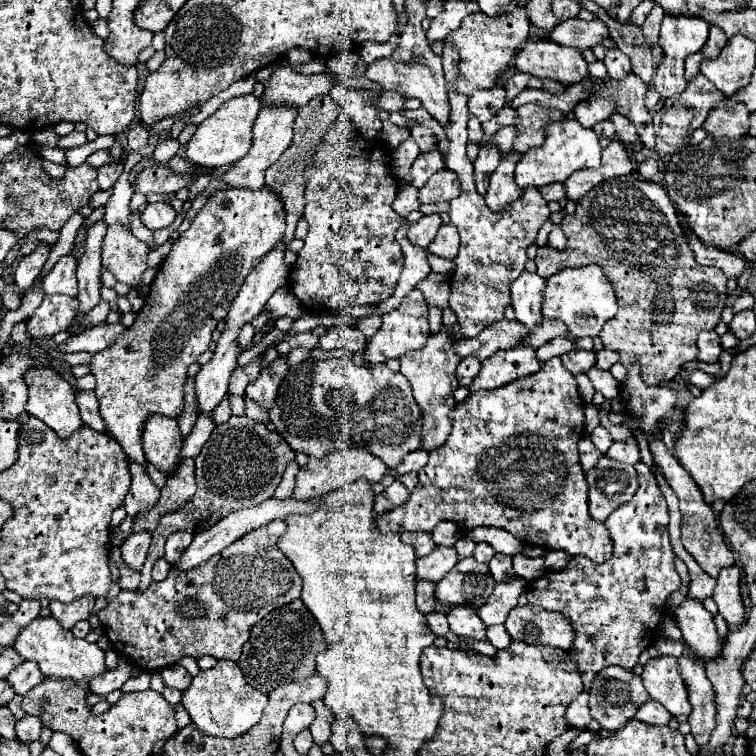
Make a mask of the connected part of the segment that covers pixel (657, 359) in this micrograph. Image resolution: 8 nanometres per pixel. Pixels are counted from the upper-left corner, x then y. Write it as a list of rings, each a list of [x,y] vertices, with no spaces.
[[[634,174],[612,178],[594,186],[576,206],[574,214],[562,218],[562,230],[568,236],[568,248],[556,252],[552,246],[538,248],[536,264],[538,274],[548,278],[568,266],[598,264],[614,284],[618,296],[618,312],[610,318],[600,338],[604,348],[618,350],[624,366],[638,360],[642,364],[642,376],[646,384],[660,384],[672,380],[686,362],[696,360],[696,336],[702,330],[714,330],[720,322],[722,308],[726,306],[726,276],[720,268],[700,266],[694,258],[684,226],[678,220],[674,204],[662,186],[646,180],[638,180]]]

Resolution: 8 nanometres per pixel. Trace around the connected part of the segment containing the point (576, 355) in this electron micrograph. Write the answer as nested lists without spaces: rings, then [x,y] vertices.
[[[572,350],[572,352],[562,356],[562,362],[564,362],[564,368],[570,370],[572,374],[584,374],[590,368],[594,368],[596,354],[586,352],[586,350]]]

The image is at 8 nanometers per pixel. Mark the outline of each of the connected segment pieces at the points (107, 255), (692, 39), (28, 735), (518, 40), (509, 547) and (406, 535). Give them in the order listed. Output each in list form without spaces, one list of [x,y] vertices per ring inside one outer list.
[[[110,226],[110,234],[102,242],[102,266],[114,274],[118,282],[136,286],[146,266],[148,246],[132,236],[124,226]]]
[[[666,14],[662,20],[662,30],[660,30],[660,46],[664,50],[664,60],[660,62],[660,66],[656,68],[656,76],[654,76],[654,90],[660,94],[660,98],[668,100],[674,94],[684,92],[686,88],[686,78],[684,78],[684,58],[692,52],[698,52],[704,42],[708,40],[708,22],[702,20],[700,16],[672,16]]]
[[[24,716],[22,720],[16,722],[16,736],[22,742],[38,740],[40,738],[40,728],[42,728],[42,722],[36,716]]]
[[[522,6],[496,18],[484,16],[482,12],[466,16],[460,28],[450,32],[446,38],[452,40],[460,52],[460,82],[456,82],[456,92],[472,96],[474,92],[494,88],[496,80],[510,68],[512,60],[516,58],[516,52],[524,44],[524,38],[528,38],[528,32],[530,22]]]
[[[484,526],[484,528],[474,528],[468,532],[468,536],[474,542],[488,542],[492,544],[492,548],[500,554],[506,556],[516,556],[518,552],[524,550],[524,544],[510,532],[502,530],[502,528],[492,528],[492,526]]]
[[[402,532],[400,538],[416,550],[416,556],[426,556],[434,550],[434,542],[426,532]]]

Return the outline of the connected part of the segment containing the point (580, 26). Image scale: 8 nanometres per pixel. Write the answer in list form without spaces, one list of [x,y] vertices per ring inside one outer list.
[[[572,18],[572,20],[566,20],[564,24],[558,24],[548,34],[548,40],[564,46],[576,46],[580,50],[602,44],[606,38],[610,38],[610,32],[600,18],[594,18],[590,22],[582,18]]]

